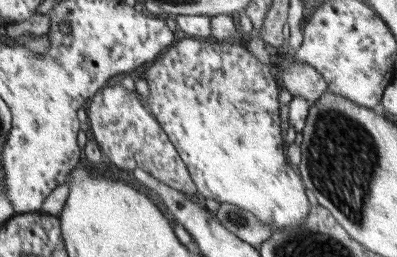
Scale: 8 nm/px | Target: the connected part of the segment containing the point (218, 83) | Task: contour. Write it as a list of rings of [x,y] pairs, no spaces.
[[[181,35],[177,38],[174,45],[170,46],[165,52],[152,63],[152,66],[145,72],[145,79],[150,87],[150,94],[147,98],[146,108],[154,116],[156,122],[160,124],[162,130],[168,135],[174,148],[178,151],[181,159],[186,163],[191,179],[197,186],[197,192],[200,192],[206,199],[212,198],[219,203],[228,203],[242,210],[251,212],[262,224],[275,226],[278,230],[281,228],[300,227],[304,224],[305,218],[309,216],[311,198],[308,190],[302,182],[301,176],[293,167],[287,156],[284,155],[286,142],[282,139],[282,130],[280,129],[280,106],[278,103],[279,86],[270,72],[270,68],[262,64],[254,55],[248,51],[245,43],[220,43],[214,40],[200,40]]]

